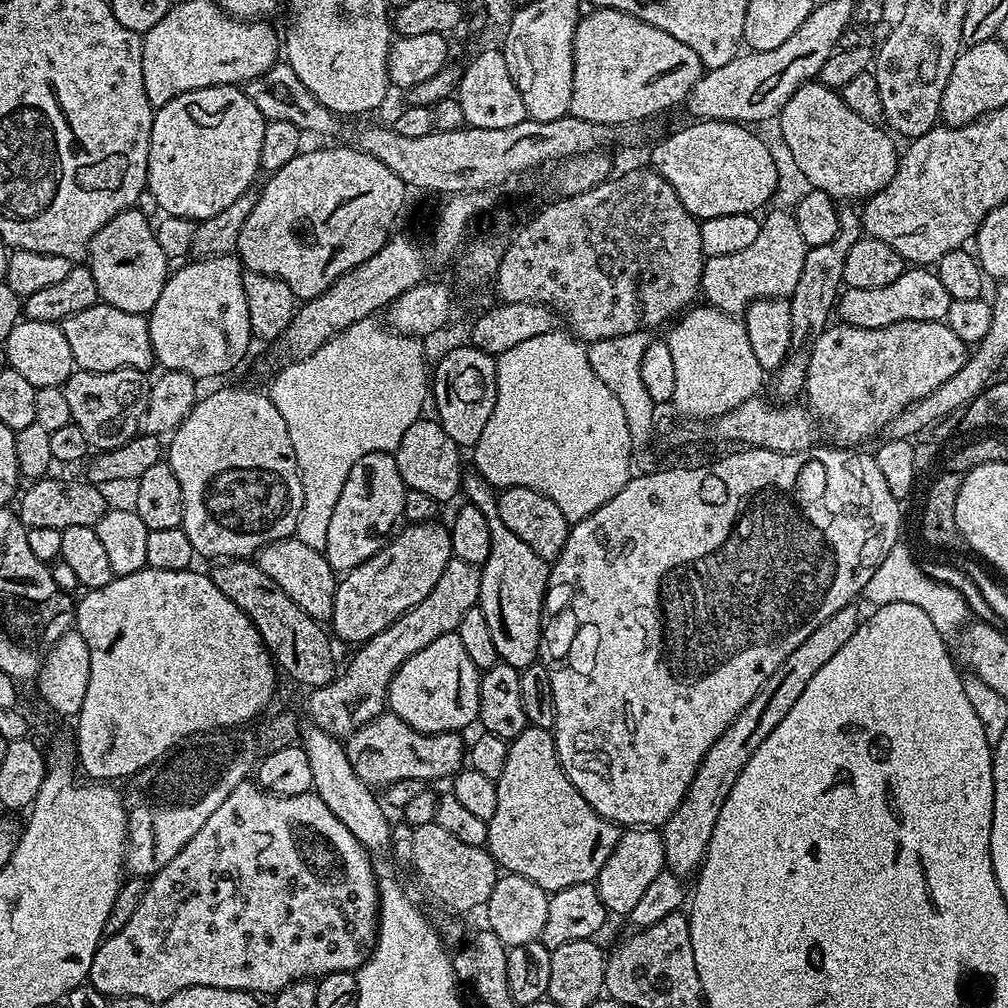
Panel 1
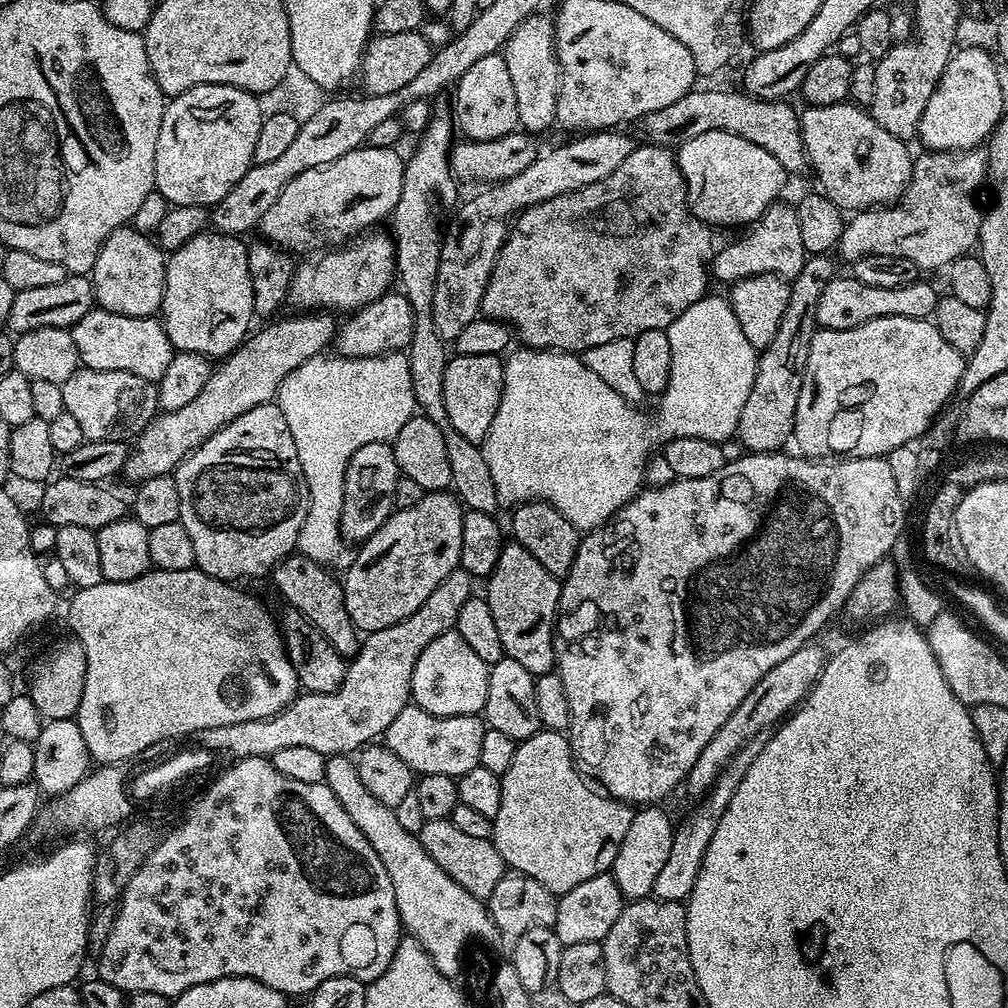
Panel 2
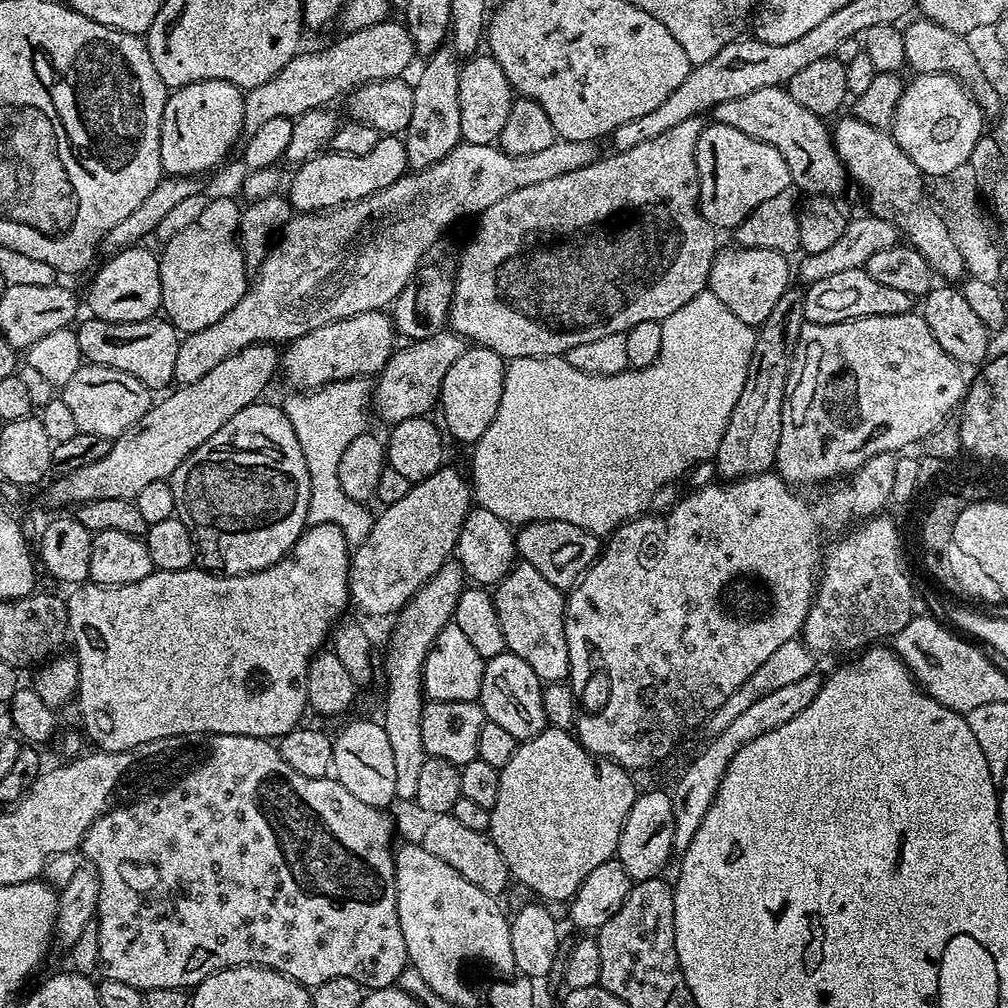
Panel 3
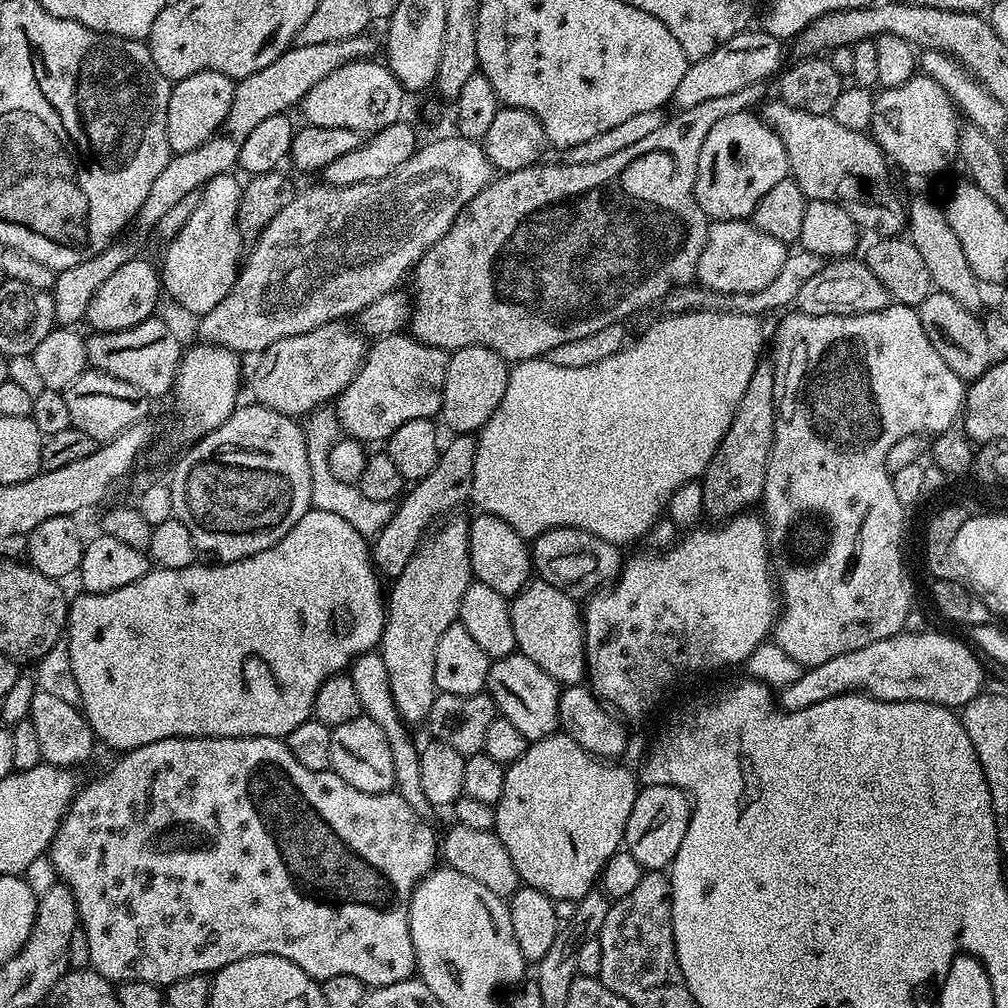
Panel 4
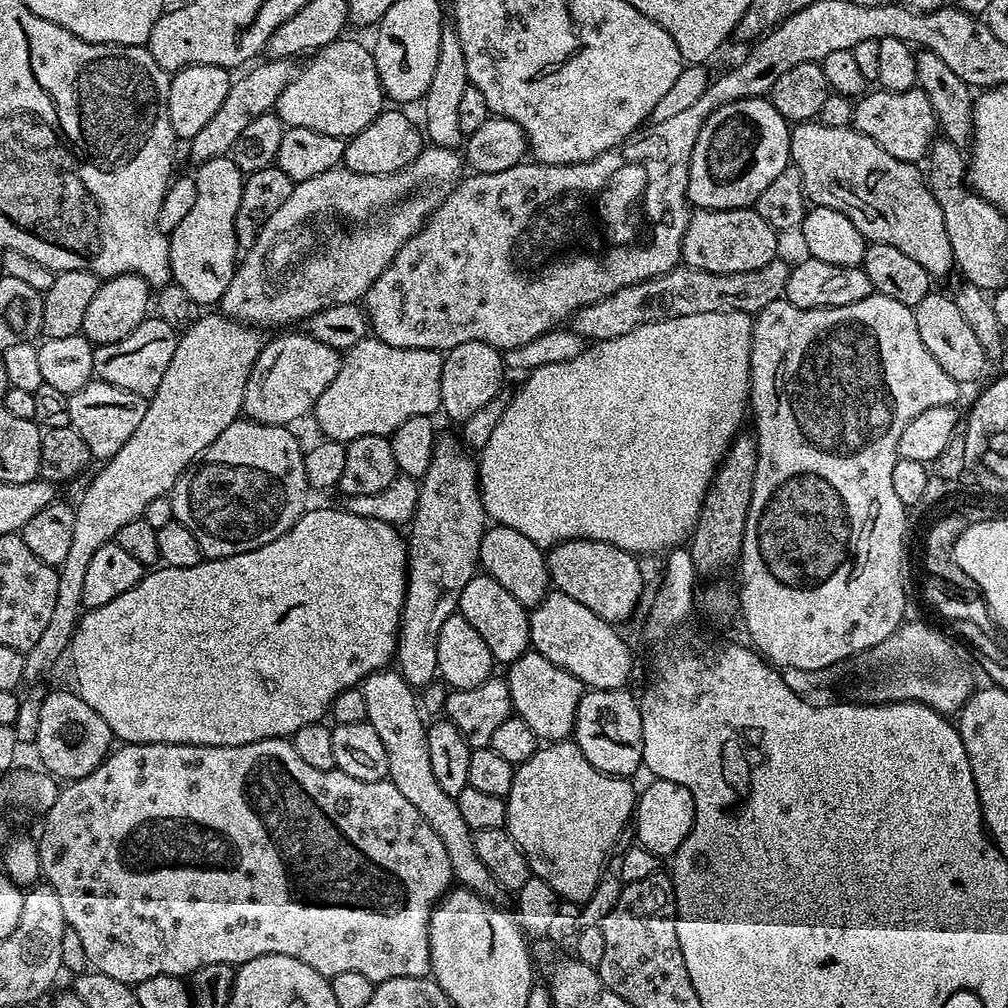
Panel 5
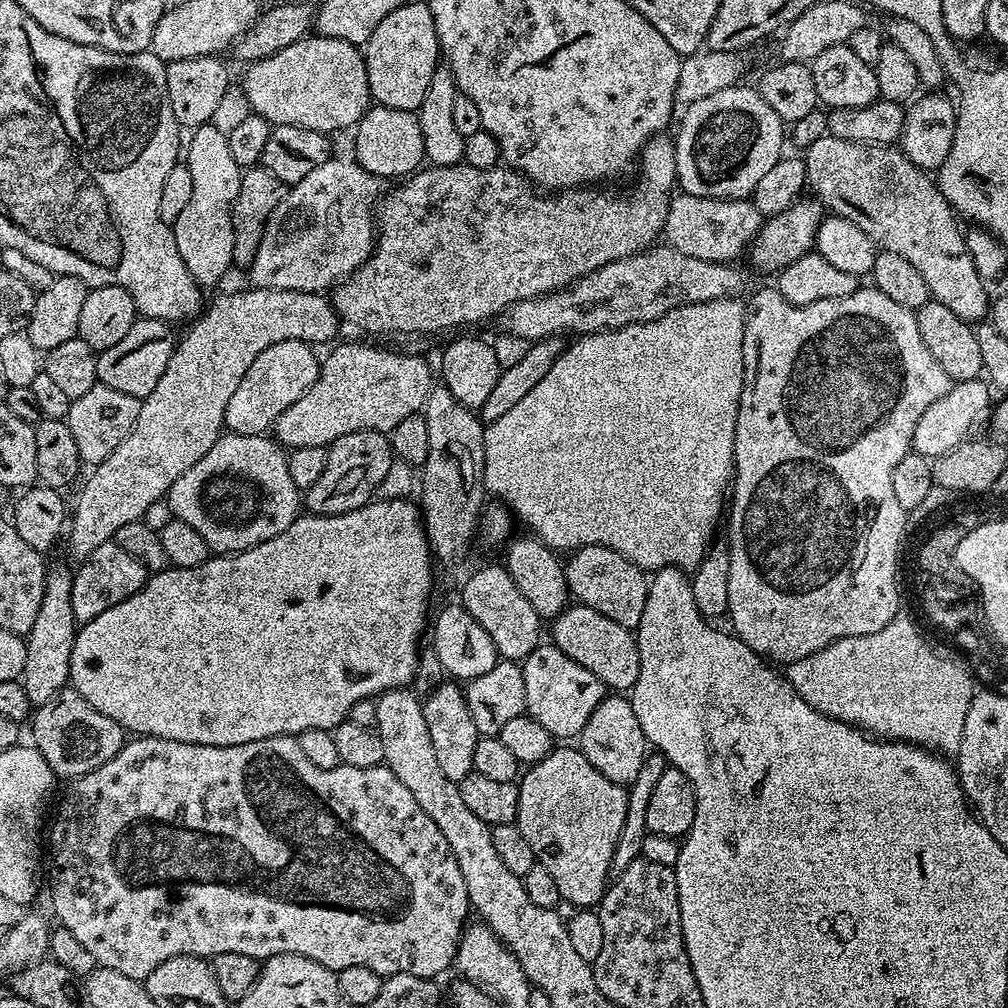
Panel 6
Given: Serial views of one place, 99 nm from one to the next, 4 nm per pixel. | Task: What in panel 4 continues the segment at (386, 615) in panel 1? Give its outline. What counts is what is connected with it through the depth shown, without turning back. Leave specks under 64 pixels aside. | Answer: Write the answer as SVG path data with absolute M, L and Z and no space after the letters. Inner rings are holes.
M456 434L451 439L449 444L447 441L441 447L434 470L430 470L426 478L413 483L403 493L402 499L395 505L390 522L386 522L384 529L371 541L372 563L376 565L376 571L381 577L395 578L402 574L406 562L410 562L416 553L416 547L429 529L441 518L455 513L459 509L456 507L471 497L477 437L472 434Z

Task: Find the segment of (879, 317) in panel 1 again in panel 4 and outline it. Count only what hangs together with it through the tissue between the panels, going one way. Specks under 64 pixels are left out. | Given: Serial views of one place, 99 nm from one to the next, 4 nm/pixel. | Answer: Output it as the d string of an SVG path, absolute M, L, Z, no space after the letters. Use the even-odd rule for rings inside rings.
M836 258L827 263L825 268L818 270L818 274L814 274L814 278L810 278L802 286L802 290L798 290L795 307L808 316L853 316L854 314L877 312L888 307L889 303L890 297L886 286L882 286L882 282L878 282L878 278L874 278L874 270L870 270L863 259Z

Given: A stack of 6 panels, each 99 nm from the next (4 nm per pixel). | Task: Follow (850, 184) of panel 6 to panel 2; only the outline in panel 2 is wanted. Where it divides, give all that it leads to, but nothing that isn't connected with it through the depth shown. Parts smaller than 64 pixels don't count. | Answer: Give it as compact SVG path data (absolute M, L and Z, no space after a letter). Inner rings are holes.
M708 88L705 92L687 92L678 102L670 102L670 106L662 106L662 110L640 117L634 128L645 136L643 139L647 143L661 146L672 146L707 132L738 134L738 138L746 138L754 142L754 146L762 146L762 150L774 154L785 173L800 174L809 167L797 109L792 109L783 99L757 100L743 90L719 92L716 88Z

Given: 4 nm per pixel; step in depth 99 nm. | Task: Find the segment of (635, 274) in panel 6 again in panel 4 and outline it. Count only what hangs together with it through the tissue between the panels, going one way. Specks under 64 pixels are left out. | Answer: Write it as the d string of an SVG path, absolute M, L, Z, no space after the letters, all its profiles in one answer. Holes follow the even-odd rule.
M803 250L789 251L786 262L782 264L782 270L778 272L774 282L754 294L734 294L733 296L724 296L721 292L712 292L711 289L701 286L699 283L682 284L678 288L672 288L665 294L662 301L663 311L668 314L679 314L682 312L703 312L705 310L731 310L750 314L751 316L760 316L764 312L776 312L779 308L795 305L798 298L798 290L802 290L818 270L825 268L825 257L818 254L810 254Z

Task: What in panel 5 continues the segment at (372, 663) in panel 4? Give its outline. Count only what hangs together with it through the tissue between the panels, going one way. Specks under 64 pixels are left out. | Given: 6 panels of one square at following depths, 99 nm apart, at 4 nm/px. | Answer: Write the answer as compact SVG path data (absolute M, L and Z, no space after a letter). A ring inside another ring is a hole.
M381 670L366 677L359 685L359 690L366 698L366 723L374 726L374 731L386 750L388 779L394 786L398 786L399 792L418 809L418 814L422 814L422 818L430 822L434 834L442 838L442 846L446 846L455 883L461 888L479 892L485 898L495 897L498 885L493 880L490 870L482 866L478 850L474 850L474 833L466 826L462 813L458 811L455 796L446 794L446 790L442 790L442 786L438 786L434 779L434 770L430 767L426 720L420 717L420 708L416 705L417 693L412 685L404 681L399 671Z

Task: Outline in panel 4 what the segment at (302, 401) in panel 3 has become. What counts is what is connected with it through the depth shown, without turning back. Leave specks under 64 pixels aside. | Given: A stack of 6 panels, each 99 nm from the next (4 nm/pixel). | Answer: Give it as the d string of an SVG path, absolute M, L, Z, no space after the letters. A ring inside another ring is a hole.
M321 406L307 417L304 436L308 439L308 461L310 462L310 494L312 495L312 507L318 510L326 510L329 514L338 514L358 530L366 538L374 538L390 522L394 511L393 501L374 502L374 498L366 498L362 490L355 484L338 482L334 474L330 474L330 450L334 443L334 412L331 407Z

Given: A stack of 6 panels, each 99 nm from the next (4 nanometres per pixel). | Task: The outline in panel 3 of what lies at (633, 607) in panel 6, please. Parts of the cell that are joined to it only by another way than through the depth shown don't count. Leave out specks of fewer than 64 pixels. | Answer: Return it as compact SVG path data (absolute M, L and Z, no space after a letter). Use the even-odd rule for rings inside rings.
M557 520L530 522L515 533L515 538L519 559L523 563L534 566L534 570L538 570L538 574L542 574L546 582L561 590L575 588L602 551L601 537L595 536L593 532L582 530L582 526Z

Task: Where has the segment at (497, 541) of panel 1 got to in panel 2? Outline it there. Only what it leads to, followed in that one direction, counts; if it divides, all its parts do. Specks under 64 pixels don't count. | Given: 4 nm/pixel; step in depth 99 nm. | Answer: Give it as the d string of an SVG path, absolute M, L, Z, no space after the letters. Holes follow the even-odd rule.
M437 105L427 126L417 137L418 142L412 156L405 159L402 193L399 194L398 206L390 217L390 225L393 228L393 243L396 245L398 286L401 295L410 302L415 318L406 355L417 409L421 415L430 418L442 432L446 454L449 455L451 489L457 499L471 511L495 515L500 503L497 491L494 490L490 468L486 465L484 451L479 445L458 434L446 414L444 382L449 357L446 354L446 342L438 334L433 320L434 286L444 233L443 225L440 226L440 210L442 207L453 209L459 201L459 185L451 170L451 148L454 143L452 132L454 136L454 118L451 111L445 105ZM515 542L503 545L494 570L486 578L486 599L494 623L498 626L498 638L502 638L504 656L526 666L534 678L553 671L556 663L554 625L558 619L561 581L530 550Z

